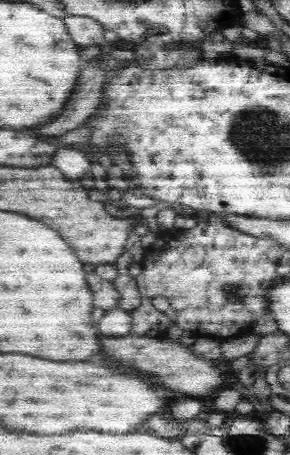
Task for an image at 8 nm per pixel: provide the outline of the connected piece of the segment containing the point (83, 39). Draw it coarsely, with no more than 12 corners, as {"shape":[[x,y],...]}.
{"shape":[[66,15],[63,23],[74,44],[106,49],[105,28],[86,16]]}

